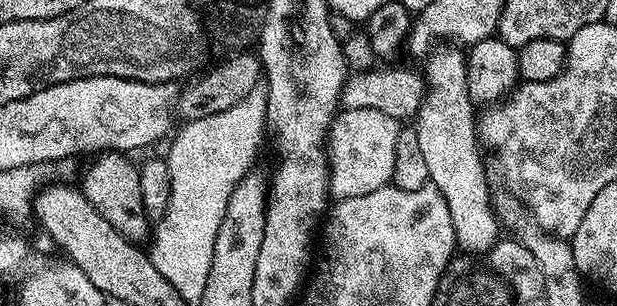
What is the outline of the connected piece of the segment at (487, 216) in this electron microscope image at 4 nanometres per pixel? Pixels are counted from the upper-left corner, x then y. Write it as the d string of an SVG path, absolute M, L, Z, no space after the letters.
M444 45L427 56L424 70L427 91L414 126L427 162L430 183L438 189L449 210L457 248L465 254L484 255L498 241L500 224L493 210L492 187L488 185L478 149L476 107L468 93L466 55L458 50Z

